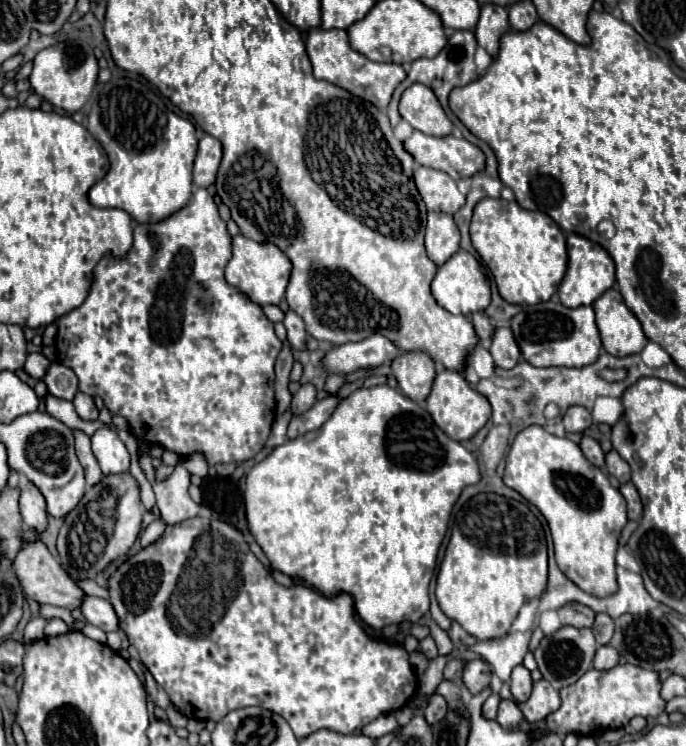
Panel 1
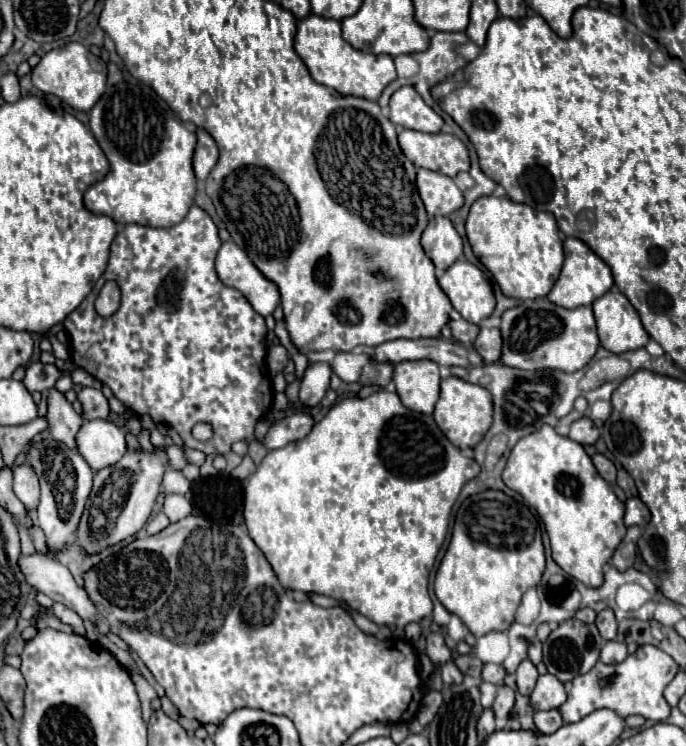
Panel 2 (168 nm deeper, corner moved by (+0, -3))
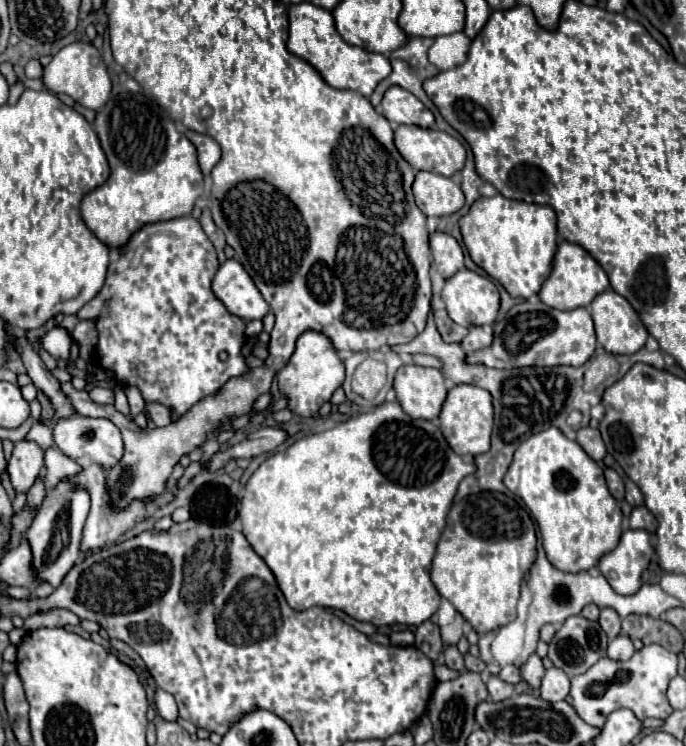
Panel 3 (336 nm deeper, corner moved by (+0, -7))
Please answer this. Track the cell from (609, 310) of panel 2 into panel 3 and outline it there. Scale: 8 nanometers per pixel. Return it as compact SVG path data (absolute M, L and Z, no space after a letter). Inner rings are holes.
M613 290L601 292L589 306L597 340L611 354L635 354L647 342L647 330L633 306Z

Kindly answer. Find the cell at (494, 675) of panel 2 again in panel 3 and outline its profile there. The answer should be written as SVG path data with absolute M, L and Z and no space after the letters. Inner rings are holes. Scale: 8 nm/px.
M503 666L501 668L501 672L497 674L503 682L507 682L507 684L517 684L517 682L521 682L521 676L519 676L519 670L515 668L515 666Z

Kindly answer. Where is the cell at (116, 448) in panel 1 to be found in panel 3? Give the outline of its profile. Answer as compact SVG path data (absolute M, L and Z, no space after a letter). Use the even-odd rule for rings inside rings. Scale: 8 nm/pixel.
M75 414L71 418L63 418L53 428L53 440L55 440L57 448L63 454L67 454L69 458L73 458L73 460L87 458L87 460L99 464L103 470L113 468L121 460L121 456L123 456L121 432L107 418L87 418L87 416L81 416L81 414Z

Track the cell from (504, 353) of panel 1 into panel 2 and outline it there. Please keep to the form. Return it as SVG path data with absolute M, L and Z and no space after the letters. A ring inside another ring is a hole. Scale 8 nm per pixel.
M481 328L473 348L487 360L487 362L499 362L501 356L501 334L499 328Z

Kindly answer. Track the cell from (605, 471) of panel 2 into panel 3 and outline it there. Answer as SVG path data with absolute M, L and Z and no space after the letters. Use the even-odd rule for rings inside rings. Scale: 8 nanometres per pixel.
M605 468L605 480L607 480L607 488L613 494L613 498L623 500L623 480L621 480L621 476L613 468Z

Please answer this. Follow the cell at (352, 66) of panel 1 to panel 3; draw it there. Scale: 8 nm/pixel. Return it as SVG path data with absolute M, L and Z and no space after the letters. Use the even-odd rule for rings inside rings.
M301 2L297 6L295 4L289 6L287 48L295 56L309 62L323 76L323 80L329 86L333 86L337 90L355 90L355 92L363 94L365 98L369 98L371 92L375 90L375 86L391 74L391 62L387 56L365 52L357 46L347 44L335 30L331 12L317 8L311 2Z

